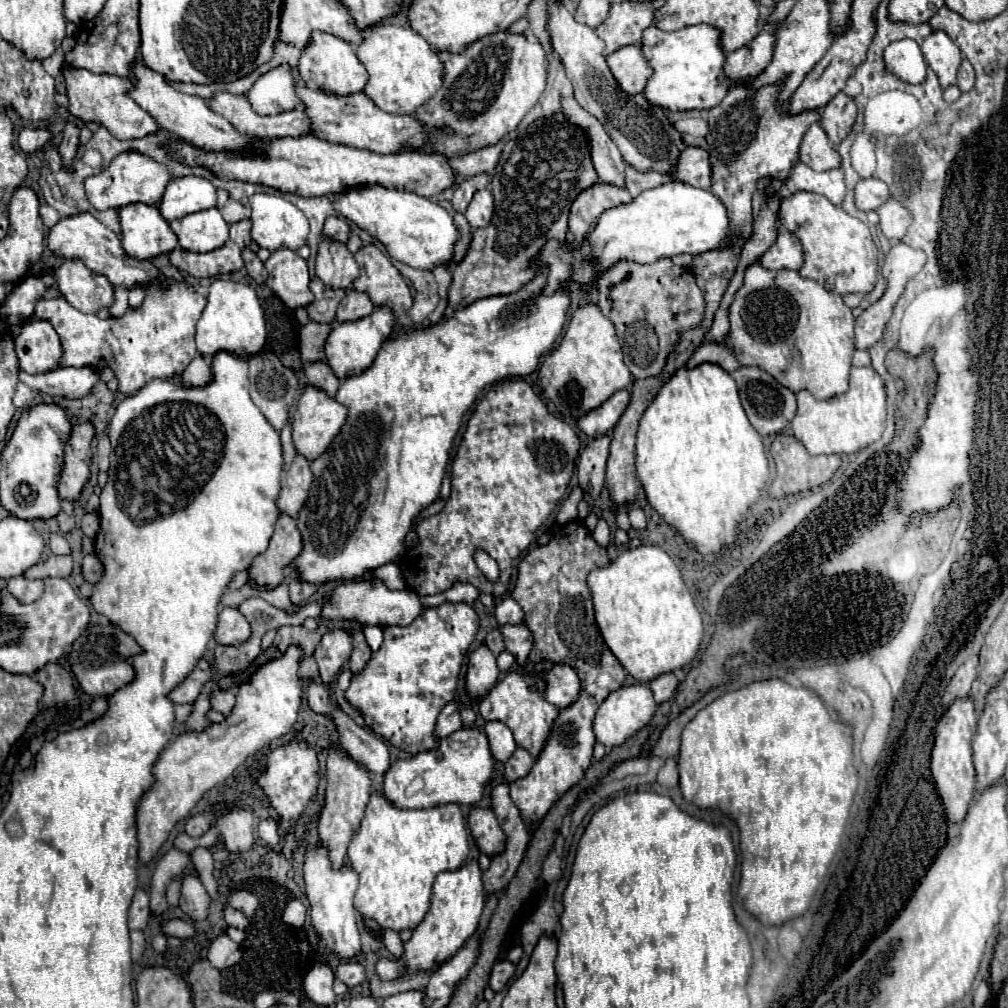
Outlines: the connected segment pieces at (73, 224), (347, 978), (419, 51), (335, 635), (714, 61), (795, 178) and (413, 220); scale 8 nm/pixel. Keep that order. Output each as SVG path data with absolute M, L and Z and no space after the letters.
M82 212L82 214L72 214L66 218L60 218L50 230L48 230L48 248L60 256L60 258L78 258L82 260L90 270L94 270L96 274L102 274L108 278L110 284L114 286L126 286L132 288L136 284L146 286L146 282L164 282L158 276L156 266L146 260L140 262L136 258L130 258L122 244L118 234L110 232L106 226L102 226L90 212Z
M344 960L334 970L334 976L340 978L348 988L354 988L366 982L366 968L356 960Z
M376 24L374 28L366 30L364 40L356 46L356 56L366 66L368 76L370 76L368 82L366 82L364 94L380 110L386 110L388 114L412 114L418 106L422 106L428 98L432 98L434 92L442 86L442 62L440 62L440 56L436 52L432 52L428 42L420 34L412 32L412 28Z
M330 630L314 650L314 658L320 670L320 678L324 686L330 686L342 664L350 658L352 638L346 630Z
M708 24L688 26L688 28L682 28L676 32L662 32L660 28L646 28L646 38L642 40L642 54L648 62L648 66L654 70L644 88L646 100L652 106L662 106L670 112L710 110L710 106L716 106L718 102L722 102L722 98L730 90L730 82L722 74L722 64L726 60L726 54L720 48L718 36L720 36L720 32Z
M798 162L794 166L790 178L786 180L786 188L788 188L788 192L806 190L806 192L822 194L832 204L840 204L846 194L844 172L840 168L826 170L826 172L814 172L810 166L806 166L802 162Z
M378 184L354 186L336 194L334 210L382 242L394 260L420 270L432 270L438 264L448 264L458 240L454 220L440 204L406 190L390 190Z

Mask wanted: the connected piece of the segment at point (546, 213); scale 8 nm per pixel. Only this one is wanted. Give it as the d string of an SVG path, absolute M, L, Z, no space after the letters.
M562 112L554 114L552 118L536 120L528 130L530 132L520 134L516 140L510 140L504 146L496 174L492 178L492 194L496 206L494 218L486 228L474 230L466 258L452 270L452 286L448 292L450 310L460 310L480 298L512 294L520 290L526 282L530 282L536 274L536 268L530 266L530 260L540 252L546 240L550 238L558 238L562 242L566 240L566 228L568 228L566 222L572 202L584 188L598 182L596 170L590 160L590 146L584 130L566 122Z

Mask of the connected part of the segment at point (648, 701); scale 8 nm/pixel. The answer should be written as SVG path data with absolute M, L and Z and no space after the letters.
M632 684L632 686L622 686L616 692L612 692L602 706L596 712L594 718L594 734L596 740L602 742L608 750L612 746L620 746L626 742L626 738L634 736L642 726L646 726L656 710L654 694L650 694L650 688L646 684Z

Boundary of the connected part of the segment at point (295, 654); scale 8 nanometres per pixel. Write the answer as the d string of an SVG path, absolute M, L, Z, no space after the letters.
M290 646L280 658L260 666L254 672L252 680L240 686L240 692L236 696L236 706L234 706L232 714L222 724L212 724L204 732L186 732L186 734L178 736L176 740L172 740L162 750L162 754L156 760L156 764L152 766L154 784L142 794L142 798L138 802L138 808L136 808L136 830L138 830L138 844L140 844L138 858L140 858L142 864L148 864L156 856L160 846L168 840L168 834L172 832L176 822L190 814L190 810L196 806L196 802L202 798L202 794L206 790L210 790L216 784L222 784L248 756L258 752L268 742L284 736L292 728L292 724L298 718L300 694L302 694L300 678L296 674L298 672L298 664L300 664L300 654L302 654L300 648Z

